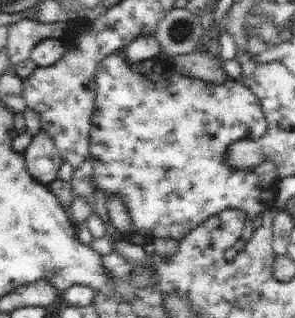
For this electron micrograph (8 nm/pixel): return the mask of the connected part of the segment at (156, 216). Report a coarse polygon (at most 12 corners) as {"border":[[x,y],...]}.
{"border":[[171,58],[96,72],[95,187],[134,233],[183,238],[276,204],[277,168],[227,165],[268,123],[240,80]]}

